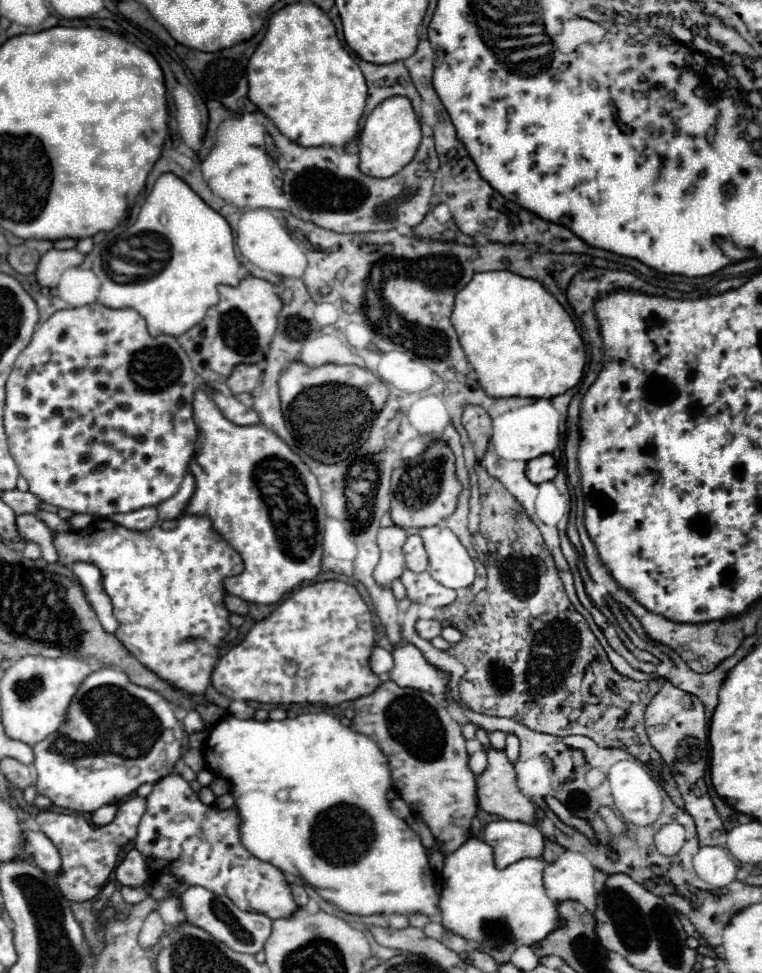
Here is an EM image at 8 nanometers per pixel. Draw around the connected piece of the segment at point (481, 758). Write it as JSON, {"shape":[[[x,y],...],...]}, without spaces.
{"shape":[[[481,750],[481,752],[475,752],[475,754],[469,754],[469,768],[471,772],[477,776],[483,772],[483,768],[487,766],[487,754]]]}

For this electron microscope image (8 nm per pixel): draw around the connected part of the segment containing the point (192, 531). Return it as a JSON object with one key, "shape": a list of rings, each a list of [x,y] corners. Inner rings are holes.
{"shape":[[[187,474],[179,492],[157,506],[159,522],[145,532],[127,530],[111,520],[99,518],[83,530],[67,532],[67,536],[55,536],[55,548],[59,552],[59,564],[71,566],[73,562],[83,560],[99,566],[105,592],[113,602],[113,616],[121,624],[117,628],[117,638],[145,668],[155,672],[161,680],[167,680],[171,686],[185,690],[187,694],[203,694],[219,658],[217,646],[231,630],[229,612],[223,606],[223,578],[239,574],[243,570],[243,560],[217,532],[213,532],[209,518],[184,512],[193,490],[195,480],[191,474]],[[167,519],[178,519],[175,529],[167,531],[161,528],[161,522]]]}

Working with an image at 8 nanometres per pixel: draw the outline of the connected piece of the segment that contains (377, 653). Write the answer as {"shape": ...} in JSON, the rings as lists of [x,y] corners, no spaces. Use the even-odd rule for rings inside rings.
{"shape":[[[373,648],[373,654],[371,654],[371,670],[375,674],[383,674],[383,672],[389,672],[393,668],[393,656],[389,650],[383,650],[383,648]]]}

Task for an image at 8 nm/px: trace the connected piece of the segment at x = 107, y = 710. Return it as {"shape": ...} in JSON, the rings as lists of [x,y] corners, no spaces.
{"shape":[[[101,668],[87,676],[69,708],[69,720],[63,732],[47,736],[35,744],[37,760],[37,792],[51,798],[59,808],[71,812],[95,812],[97,808],[123,800],[133,794],[145,782],[157,782],[171,772],[175,762],[181,758],[183,724],[175,718],[171,704],[157,692],[131,684],[127,674],[117,668]]]}

